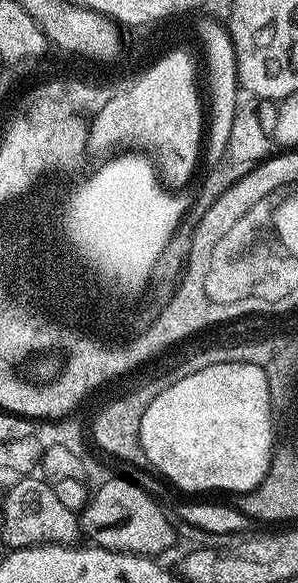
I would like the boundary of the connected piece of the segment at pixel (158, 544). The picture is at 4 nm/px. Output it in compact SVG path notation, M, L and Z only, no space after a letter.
M111 477L94 492L90 503L81 512L81 525L91 533L94 544L106 551L124 551L127 555L159 557L175 543L175 527L159 508L160 500L122 477Z

